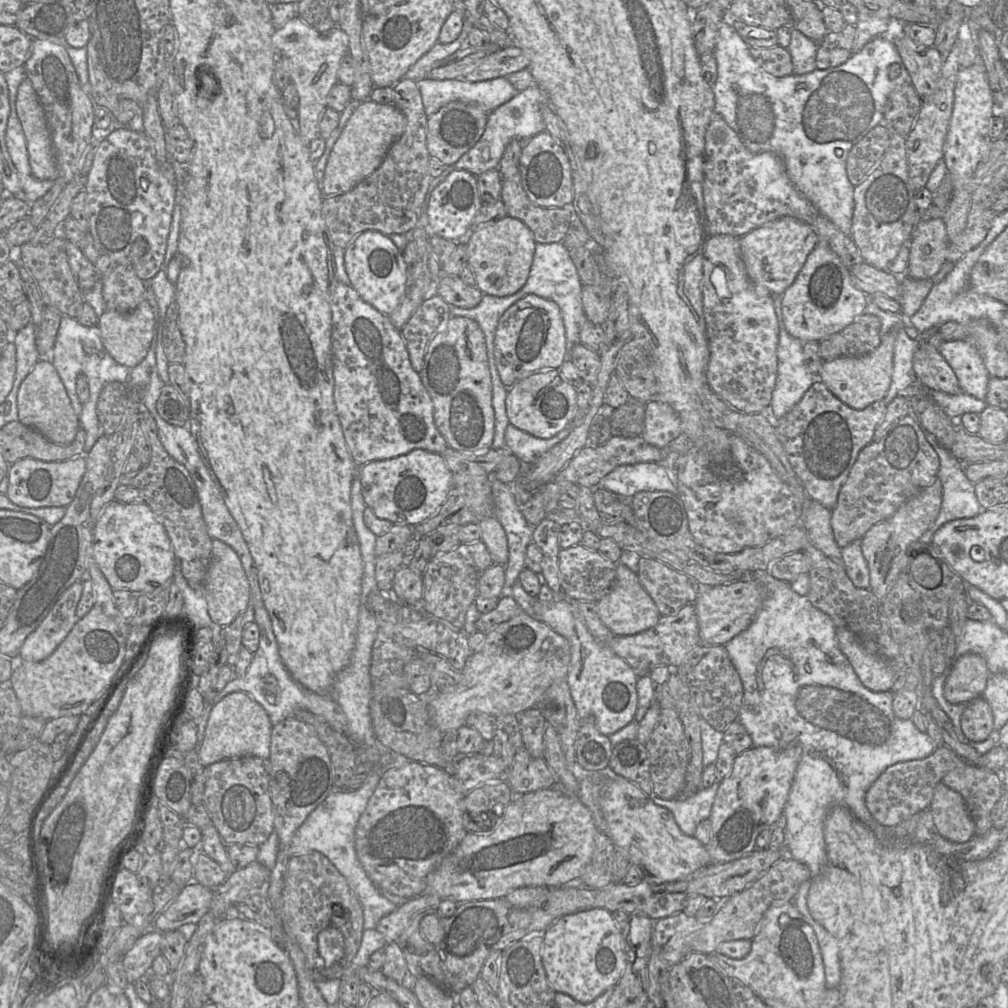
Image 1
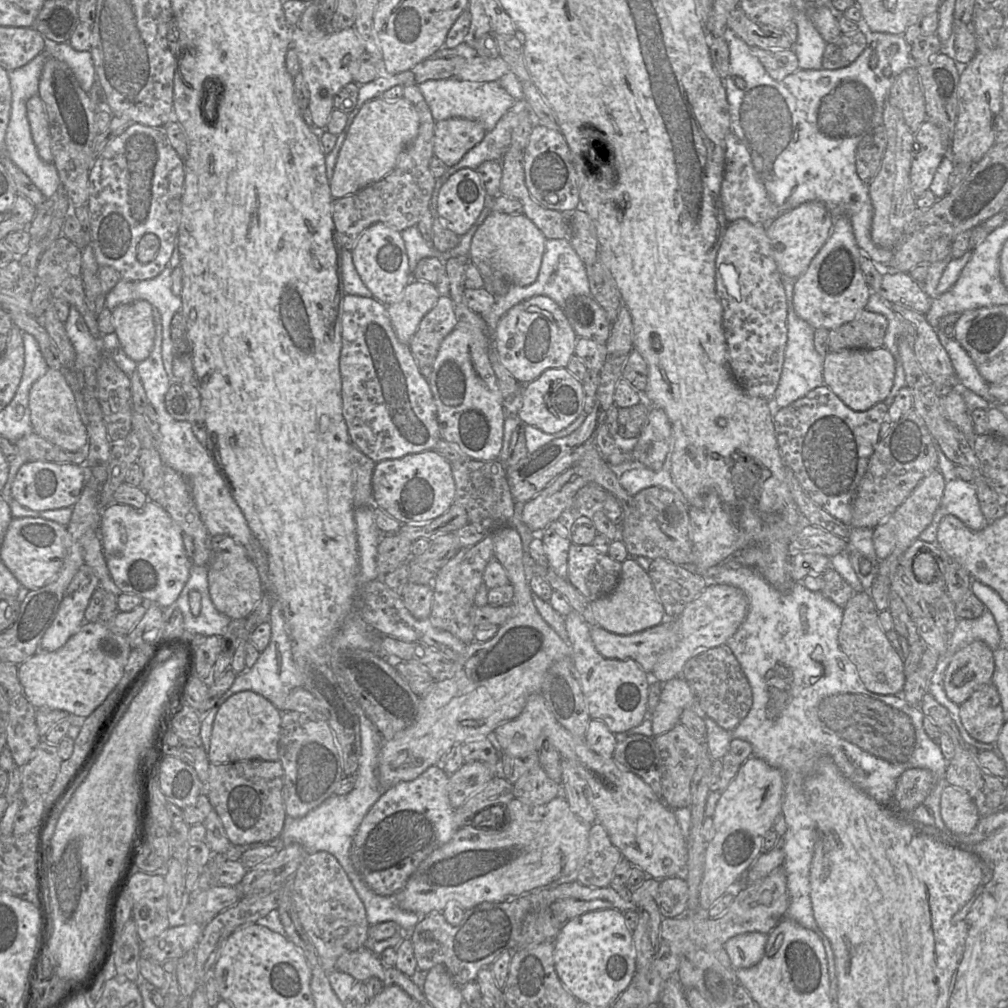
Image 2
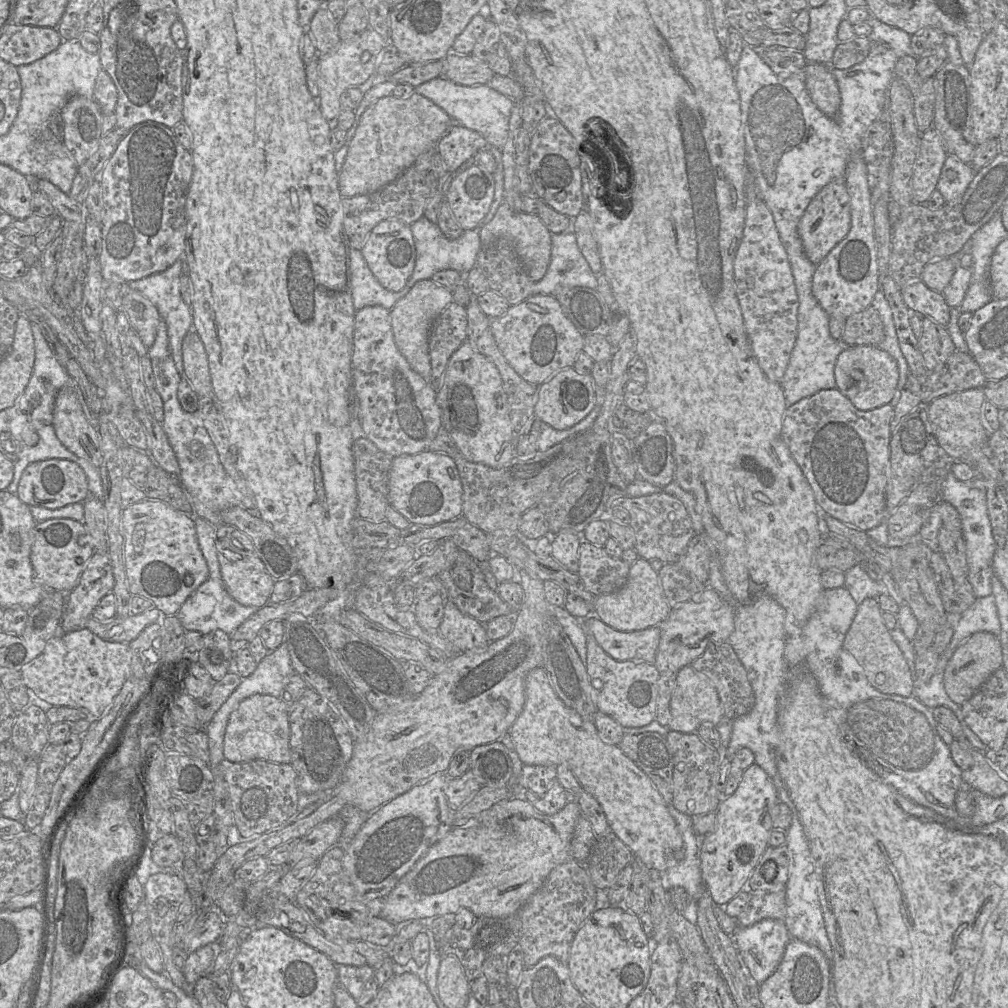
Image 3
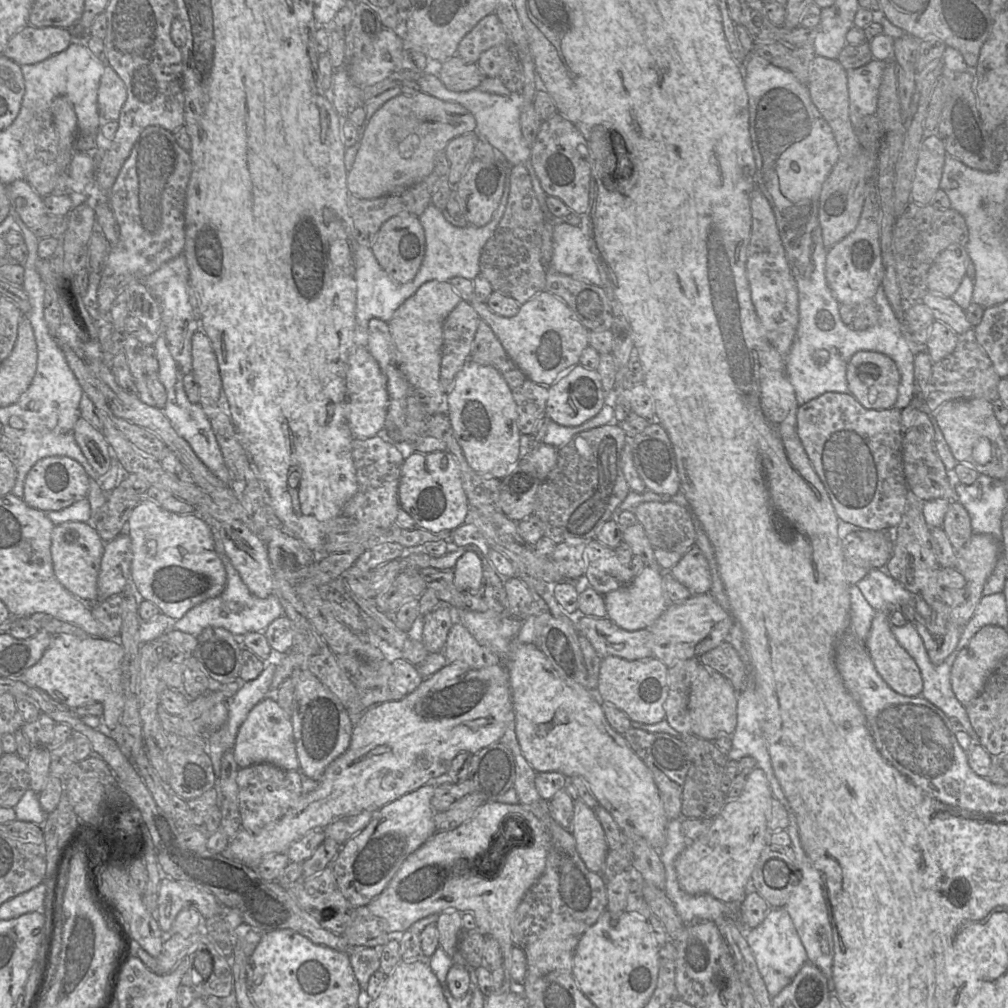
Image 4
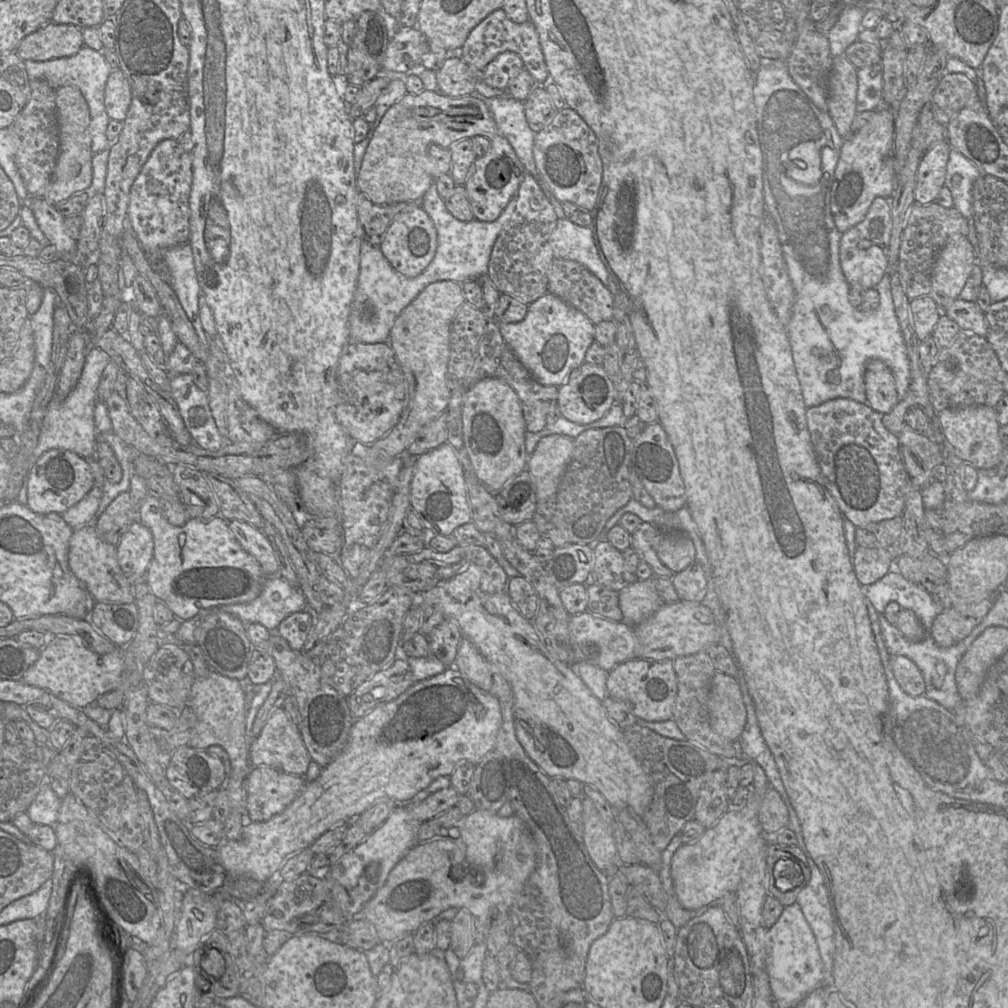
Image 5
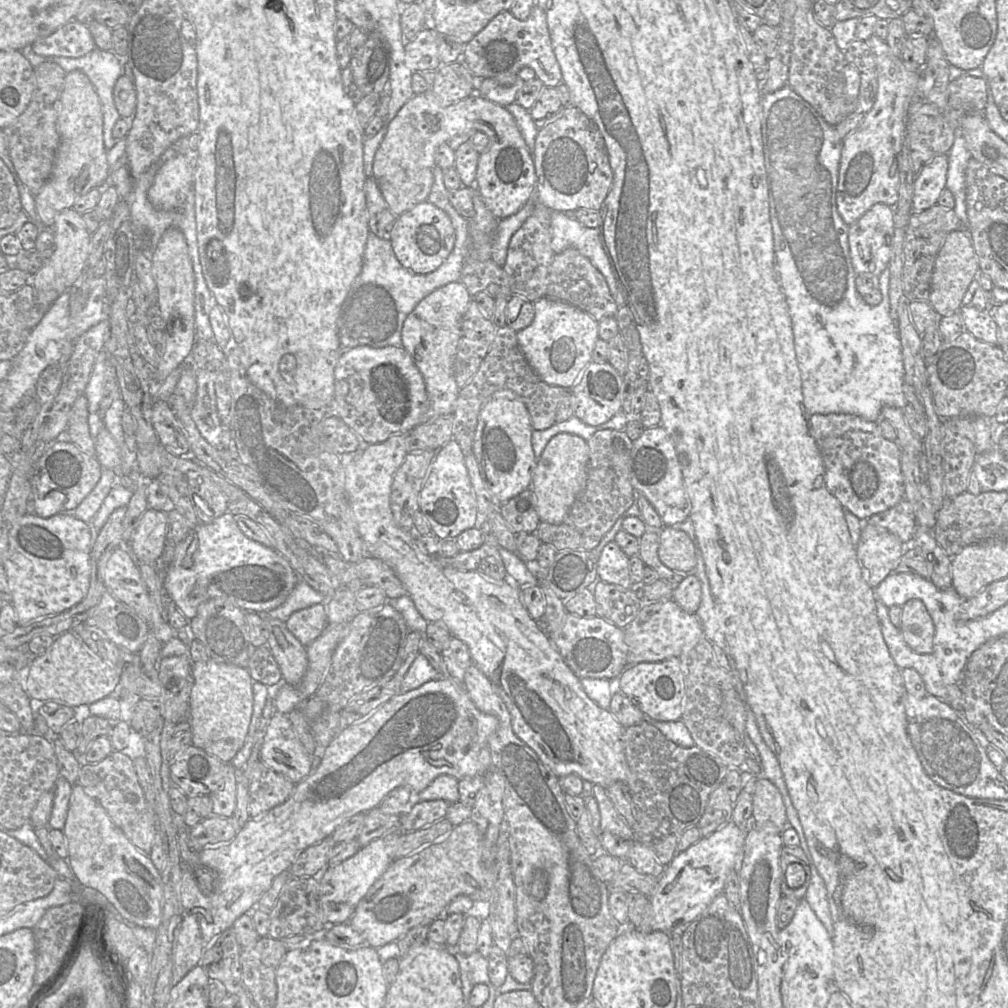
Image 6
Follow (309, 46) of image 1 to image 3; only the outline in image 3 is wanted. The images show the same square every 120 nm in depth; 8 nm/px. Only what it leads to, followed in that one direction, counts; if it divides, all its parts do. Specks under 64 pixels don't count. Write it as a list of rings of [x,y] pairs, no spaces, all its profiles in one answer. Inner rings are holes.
[[[368,28],[358,39],[342,42],[336,51],[320,56],[318,65],[319,106],[327,121],[336,120],[342,111],[340,97],[346,89],[359,87],[376,74],[378,56],[387,43],[390,42],[384,40],[375,30]]]

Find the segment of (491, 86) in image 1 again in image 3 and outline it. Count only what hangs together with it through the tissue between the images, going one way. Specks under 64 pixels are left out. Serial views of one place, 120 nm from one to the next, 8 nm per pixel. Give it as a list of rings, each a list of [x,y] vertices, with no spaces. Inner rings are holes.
[[[440,76],[415,87],[415,93],[428,98],[442,108],[454,124],[479,132],[487,141],[488,147],[501,150],[505,145],[509,134],[509,119],[515,101],[487,84],[466,86]]]

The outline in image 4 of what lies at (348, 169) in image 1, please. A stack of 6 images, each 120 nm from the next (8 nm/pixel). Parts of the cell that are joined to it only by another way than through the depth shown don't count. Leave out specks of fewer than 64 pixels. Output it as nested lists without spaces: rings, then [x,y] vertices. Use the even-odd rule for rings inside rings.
[[[422,91],[416,95],[396,96],[383,104],[370,119],[353,166],[347,171],[348,191],[351,195],[363,199],[375,199],[401,192],[434,171],[436,155],[444,151],[453,138],[475,132],[475,129],[475,118],[458,103],[443,101]]]

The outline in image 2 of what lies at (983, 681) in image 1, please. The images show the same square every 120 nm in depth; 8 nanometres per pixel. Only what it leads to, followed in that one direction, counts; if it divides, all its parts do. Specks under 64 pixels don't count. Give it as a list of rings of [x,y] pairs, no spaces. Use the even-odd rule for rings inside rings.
[[[973,641],[959,650],[950,661],[944,690],[957,705],[965,702],[977,689],[989,684],[994,673],[994,651],[982,641]]]

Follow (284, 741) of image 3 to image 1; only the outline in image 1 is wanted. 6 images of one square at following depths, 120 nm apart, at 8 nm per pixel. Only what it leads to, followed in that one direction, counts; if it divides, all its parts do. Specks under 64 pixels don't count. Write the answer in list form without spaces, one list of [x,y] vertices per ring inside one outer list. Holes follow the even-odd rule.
[[[233,692],[225,696],[212,708],[202,744],[197,748],[200,763],[207,767],[230,758],[270,756],[271,731],[273,725],[266,710],[248,694]]]

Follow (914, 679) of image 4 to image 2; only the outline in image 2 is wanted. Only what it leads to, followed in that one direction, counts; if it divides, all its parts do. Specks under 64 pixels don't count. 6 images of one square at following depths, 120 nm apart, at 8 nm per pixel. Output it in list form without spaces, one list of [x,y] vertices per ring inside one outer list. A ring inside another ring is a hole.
[[[866,591],[856,593],[843,609],[838,633],[840,649],[854,664],[865,688],[879,695],[901,695],[906,677],[903,660],[898,656],[879,624],[879,611]]]

